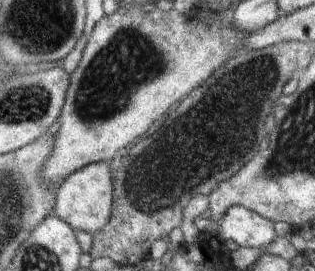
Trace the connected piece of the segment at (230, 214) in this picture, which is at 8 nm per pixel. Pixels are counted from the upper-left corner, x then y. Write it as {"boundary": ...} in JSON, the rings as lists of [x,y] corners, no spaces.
{"boundary":[[[232,206],[224,217],[215,223],[211,221],[212,231],[221,241],[234,241],[239,247],[262,247],[277,238],[274,223],[244,206]]]}

